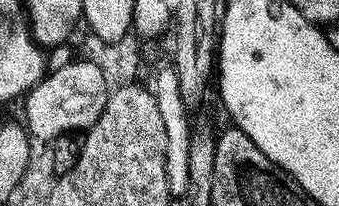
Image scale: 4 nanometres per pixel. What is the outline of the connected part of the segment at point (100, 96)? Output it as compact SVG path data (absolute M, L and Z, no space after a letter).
M84 60L69 62L58 70L50 69L36 86L24 95L24 125L34 139L51 143L62 134L72 135L77 130L88 131L99 120L105 107L107 93L103 82L103 73L95 64Z

